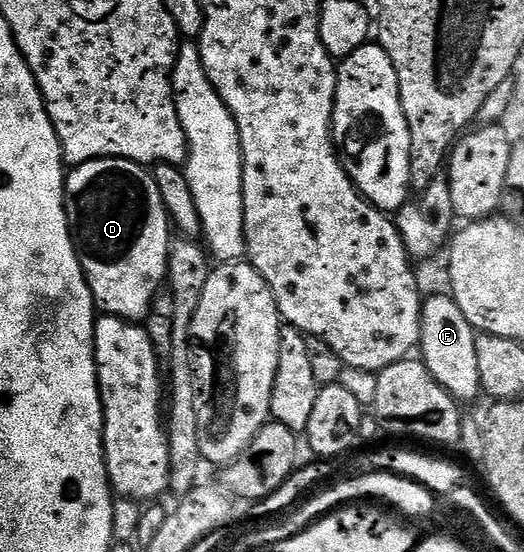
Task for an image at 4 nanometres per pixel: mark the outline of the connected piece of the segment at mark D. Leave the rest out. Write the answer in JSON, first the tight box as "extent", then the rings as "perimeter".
{"extent":[64,159,170,320],"perimeter":[[[92,159],[73,166],[64,180],[64,208],[97,308],[116,319],[143,320],[168,277],[170,220],[155,174],[129,159]]]}

